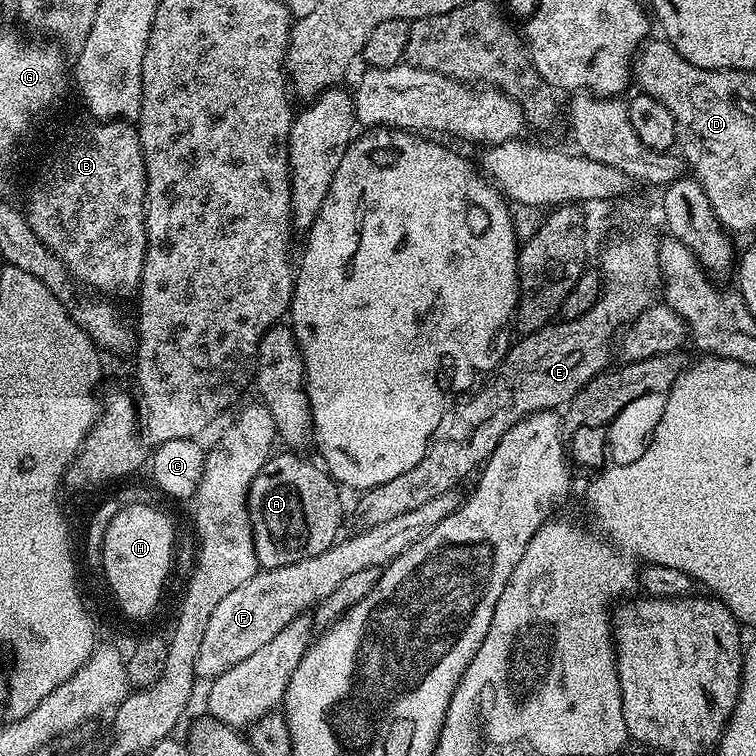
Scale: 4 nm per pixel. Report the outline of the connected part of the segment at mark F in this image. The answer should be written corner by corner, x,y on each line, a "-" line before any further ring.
453,490
446,494
438,494
438,498
430,498
430,502
418,506
418,510
406,510
406,514
398,514
398,518
390,518
390,522
378,522
378,526
364,528
357,536
352,536
349,540
341,539
314,558
299,560
290,566
257,571
256,576
250,578
250,582
242,582
242,586
238,586
238,590
226,594
226,598
222,598
222,602
218,602
218,606
214,606
214,614
210,614
210,623
206,625
206,630
202,634
202,646
198,649
197,677
204,682
211,681
213,678
221,676
226,670
230,670
230,666
238,666
238,662
242,662
242,658
250,658
250,654
254,654
254,650
266,646
266,642
270,642
270,638
274,638
274,634
278,634
278,630
286,627
294,617
305,615
321,600
334,594
334,590
338,590
339,584
346,582
346,578
350,578
350,574
367,568
383,569
391,564
394,558
398,558
403,552
410,550
410,546
414,546
414,542
418,542
430,530
434,530
434,526
438,526
438,522
442,522
442,518
454,514
454,510
459,508
462,503
462,496
459,496
458,493
459,491

